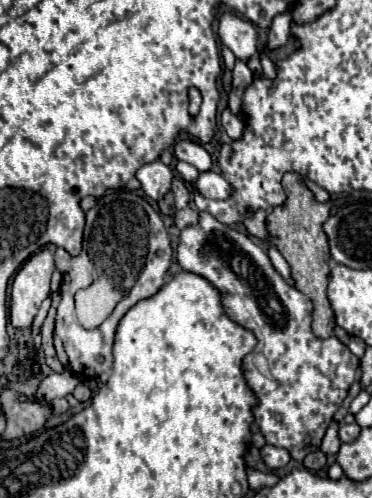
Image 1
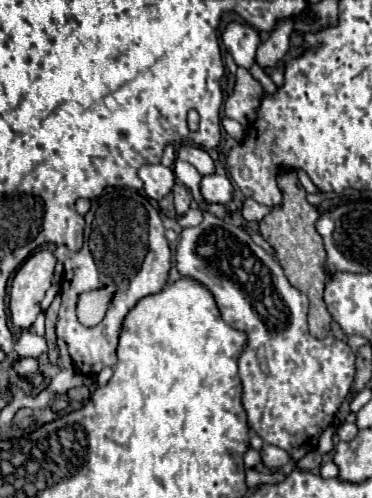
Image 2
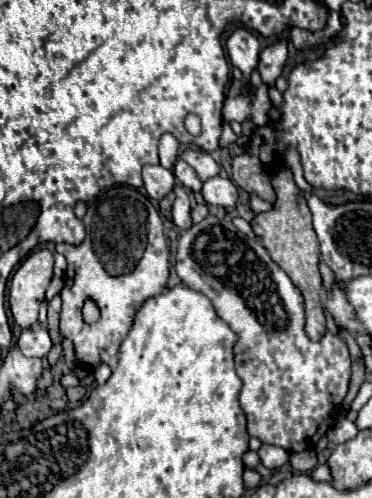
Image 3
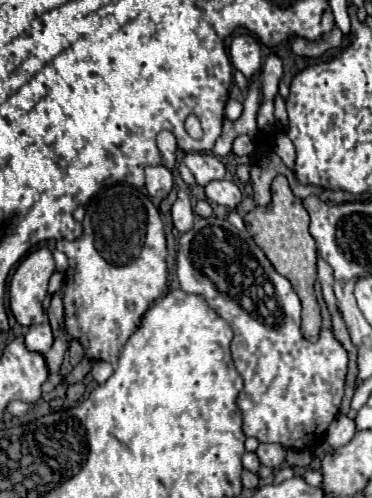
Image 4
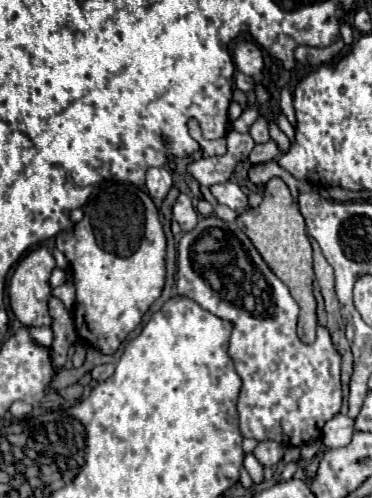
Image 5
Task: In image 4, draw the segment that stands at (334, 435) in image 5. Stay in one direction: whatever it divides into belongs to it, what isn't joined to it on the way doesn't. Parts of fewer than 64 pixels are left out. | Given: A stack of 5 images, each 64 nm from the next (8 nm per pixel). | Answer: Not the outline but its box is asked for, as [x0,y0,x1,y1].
[326,414,356,448]

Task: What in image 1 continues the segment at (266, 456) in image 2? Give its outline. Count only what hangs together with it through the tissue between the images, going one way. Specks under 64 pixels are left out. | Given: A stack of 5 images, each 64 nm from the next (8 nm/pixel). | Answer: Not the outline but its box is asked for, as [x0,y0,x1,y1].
[260,444,290,470]

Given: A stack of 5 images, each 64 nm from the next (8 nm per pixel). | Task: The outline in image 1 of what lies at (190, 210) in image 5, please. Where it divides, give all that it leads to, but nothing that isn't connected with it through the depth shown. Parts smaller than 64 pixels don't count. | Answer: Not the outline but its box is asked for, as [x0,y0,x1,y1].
[172,178,192,208]

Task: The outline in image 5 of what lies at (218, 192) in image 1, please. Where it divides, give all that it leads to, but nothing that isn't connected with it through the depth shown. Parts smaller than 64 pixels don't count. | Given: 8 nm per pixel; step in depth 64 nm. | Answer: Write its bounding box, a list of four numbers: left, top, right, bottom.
[210,182,248,210]

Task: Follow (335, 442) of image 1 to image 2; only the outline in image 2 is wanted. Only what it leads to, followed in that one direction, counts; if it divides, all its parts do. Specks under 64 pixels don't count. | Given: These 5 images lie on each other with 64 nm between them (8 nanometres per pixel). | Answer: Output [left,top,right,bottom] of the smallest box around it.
[318,426,334,454]

